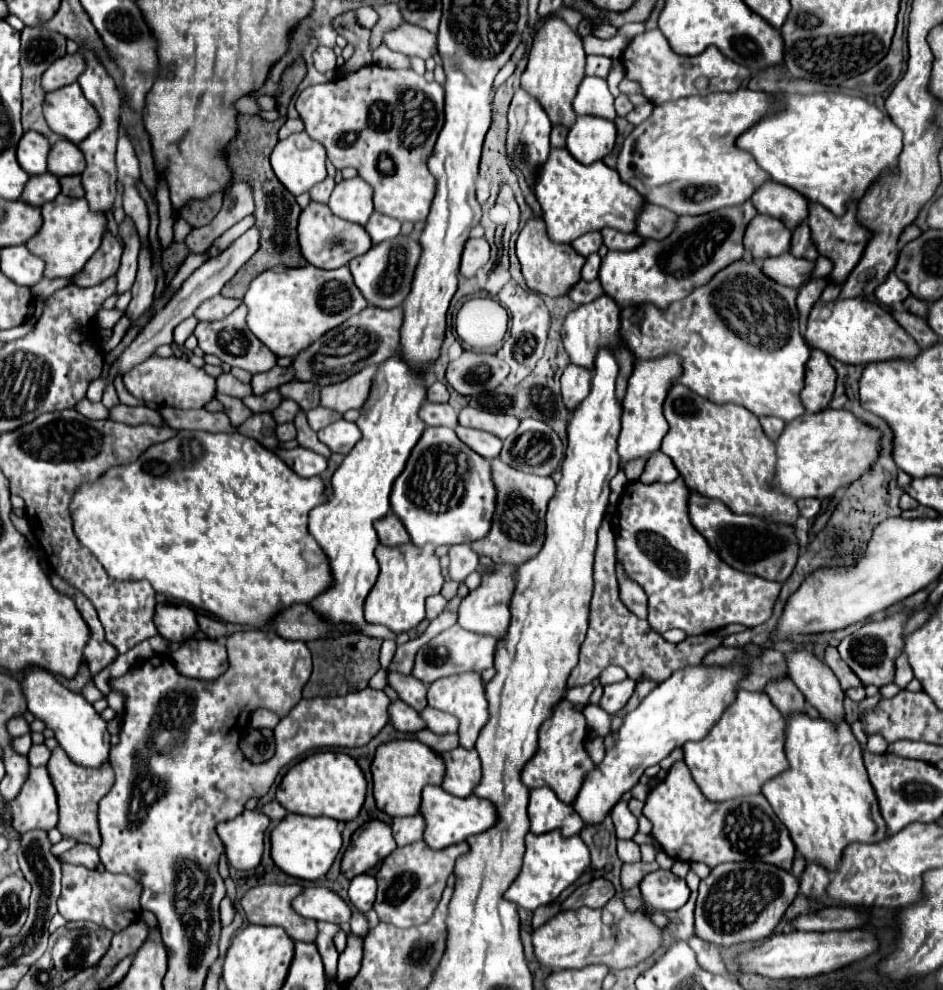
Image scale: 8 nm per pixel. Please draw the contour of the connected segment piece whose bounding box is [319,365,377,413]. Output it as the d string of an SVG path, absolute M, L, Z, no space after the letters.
M375 365L365 367L363 371L359 371L351 379L345 379L337 385L323 387L319 393L319 405L333 409L337 413L345 413L349 409L359 409L369 395L375 371L377 371Z

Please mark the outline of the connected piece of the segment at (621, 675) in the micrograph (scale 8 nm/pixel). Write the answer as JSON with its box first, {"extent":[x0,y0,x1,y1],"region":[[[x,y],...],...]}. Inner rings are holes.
{"extent":[599,665,627,686],"region":[[[610,665],[600,675],[599,680],[602,686],[623,681],[627,678],[626,672],[618,666]]]}

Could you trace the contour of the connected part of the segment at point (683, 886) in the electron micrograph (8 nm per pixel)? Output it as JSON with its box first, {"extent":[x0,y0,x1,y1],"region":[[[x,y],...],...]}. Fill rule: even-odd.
{"extent":[639,869,689,911],"region":[[[663,869],[645,875],[639,887],[645,905],[655,911],[679,909],[689,899],[689,887],[685,879],[679,879],[671,871],[663,871]]]}

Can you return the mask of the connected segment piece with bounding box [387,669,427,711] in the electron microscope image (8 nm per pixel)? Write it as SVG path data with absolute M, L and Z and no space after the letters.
M387 669L387 683L397 691L399 699L411 705L415 711L421 711L427 705L425 685L413 675L403 675L403 673Z

